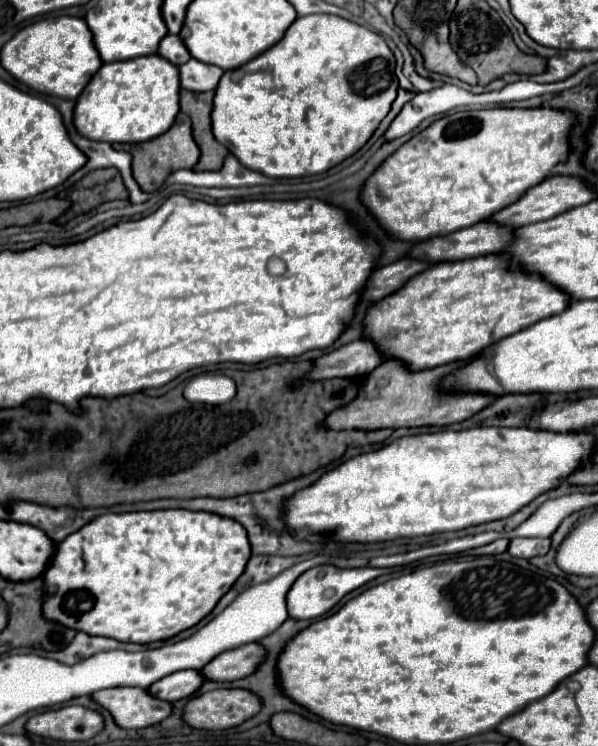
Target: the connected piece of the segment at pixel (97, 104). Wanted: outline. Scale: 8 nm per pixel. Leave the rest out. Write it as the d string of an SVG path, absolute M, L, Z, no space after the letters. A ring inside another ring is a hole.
M160 55L104 63L76 101L74 125L80 135L108 143L142 143L166 133L178 111L178 67Z

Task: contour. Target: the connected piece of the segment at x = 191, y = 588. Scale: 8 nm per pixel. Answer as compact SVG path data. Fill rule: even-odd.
M166 509L166 511L136 511L136 513L104 513L90 523L86 523L76 533L68 535L62 543L56 545L54 557L48 563L44 571L44 585L42 587L42 615L48 621L60 623L64 627L70 627L74 631L84 631L88 635L102 635L116 641L126 643L152 643L152 641L164 641L174 637L176 633L194 627L202 617L206 617L218 599L234 585L234 581L242 575L246 561L250 559L250 543L246 539L246 531L240 523L234 523L228 517L216 517L214 513L206 511L184 511L184 509Z

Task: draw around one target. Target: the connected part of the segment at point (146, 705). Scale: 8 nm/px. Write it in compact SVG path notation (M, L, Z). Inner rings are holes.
M112 687L92 695L104 709L108 709L114 721L124 729L142 729L160 723L172 713L172 703L152 697L140 687Z

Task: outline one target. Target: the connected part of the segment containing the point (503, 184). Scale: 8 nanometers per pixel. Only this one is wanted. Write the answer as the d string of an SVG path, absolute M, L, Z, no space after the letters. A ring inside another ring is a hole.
M496 107L446 115L392 153L366 181L362 199L382 227L396 239L426 241L430 237L448 235L490 219L494 213L518 201L530 187L542 183L558 163L568 159L568 137L574 125L576 115L572 111L548 107Z

